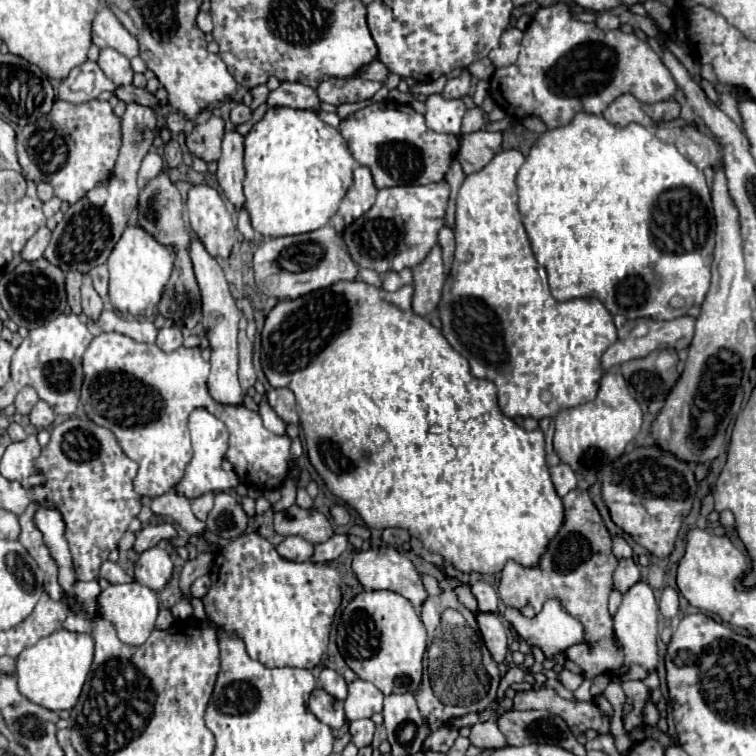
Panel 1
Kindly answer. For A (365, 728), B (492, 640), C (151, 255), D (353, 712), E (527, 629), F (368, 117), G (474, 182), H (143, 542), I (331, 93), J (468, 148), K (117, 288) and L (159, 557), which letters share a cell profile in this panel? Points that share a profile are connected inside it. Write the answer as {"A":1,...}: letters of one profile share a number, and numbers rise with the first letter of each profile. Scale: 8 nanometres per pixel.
{"A":1,"B":2,"C":3,"D":4,"E":5,"F":6,"G":7,"H":8,"I":9,"J":10,"K":3,"L":11}

